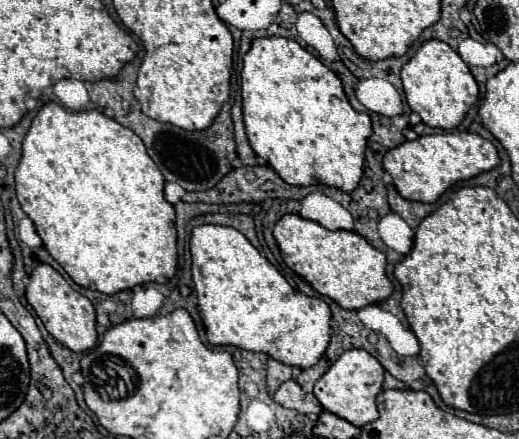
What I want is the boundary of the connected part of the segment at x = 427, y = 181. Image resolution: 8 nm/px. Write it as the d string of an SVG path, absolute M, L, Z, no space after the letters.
M448 132L420 136L404 142L384 154L384 170L394 178L398 194L414 202L436 202L454 182L474 178L500 164L498 152L492 142L472 132Z

